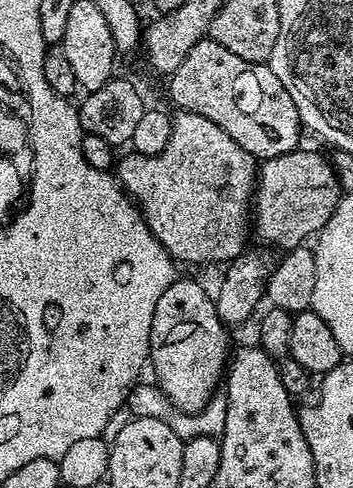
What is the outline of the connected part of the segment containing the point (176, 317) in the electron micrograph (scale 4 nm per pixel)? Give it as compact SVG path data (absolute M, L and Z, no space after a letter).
M177 278L168 286L165 294L157 298L151 323L149 364L152 369L155 367L154 379L158 388L175 408L189 413L200 412L216 394L232 351L227 332L228 325L215 313L212 293L199 288L195 280Z

